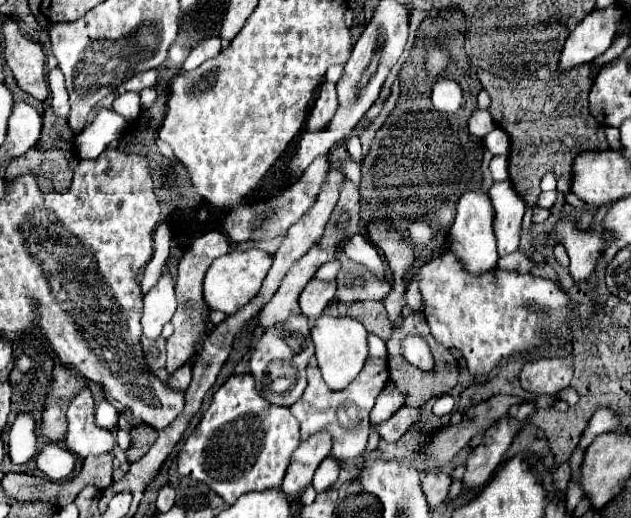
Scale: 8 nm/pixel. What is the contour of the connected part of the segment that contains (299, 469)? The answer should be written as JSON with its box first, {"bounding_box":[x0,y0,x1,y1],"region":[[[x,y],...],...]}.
{"bounding_box":[281,433,331,499],"region":[[[327,433],[309,437],[295,449],[281,485],[281,491],[289,499],[295,499],[299,491],[303,493],[311,485],[313,473],[319,467],[319,463],[329,455],[329,449],[331,449],[331,437]]]}

